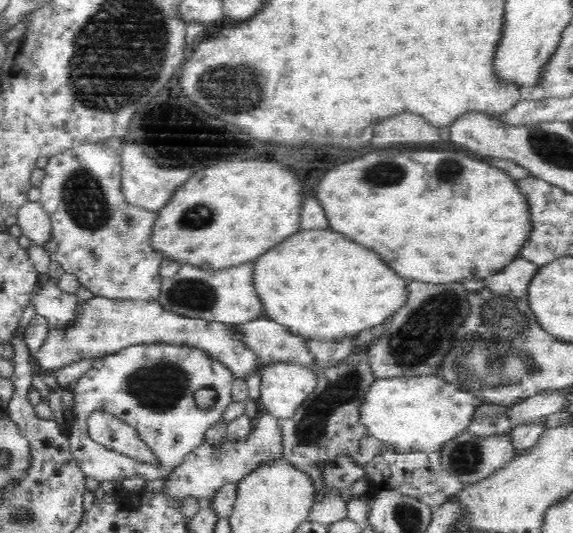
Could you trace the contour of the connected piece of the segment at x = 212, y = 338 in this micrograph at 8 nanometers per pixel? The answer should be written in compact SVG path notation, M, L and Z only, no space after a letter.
M93 297L86 302L77 302L76 316L68 326L50 328L44 342L38 348L36 362L42 369L56 370L78 360L98 358L136 343L188 343L208 352L212 358L224 363L235 378L242 379L246 373L260 366L255 354L243 348L233 326L187 318L168 310L158 301L122 300L112 301L103 297Z

